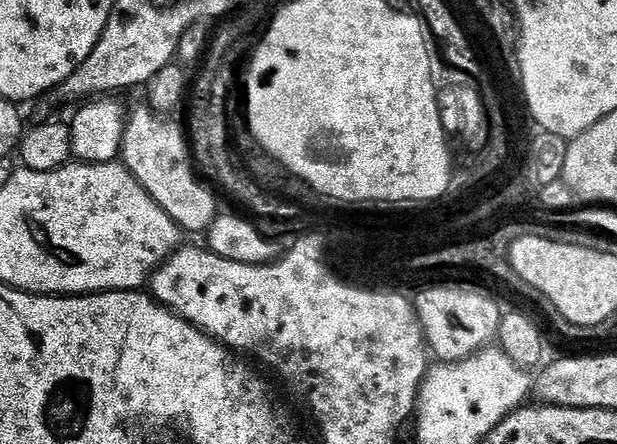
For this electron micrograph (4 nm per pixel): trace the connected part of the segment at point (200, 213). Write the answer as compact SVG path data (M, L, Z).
M151 107L136 108L124 125L122 163L132 171L132 177L166 210L166 214L179 224L185 233L207 233L212 219L218 214L216 200L196 181L190 144L183 127L163 120Z

